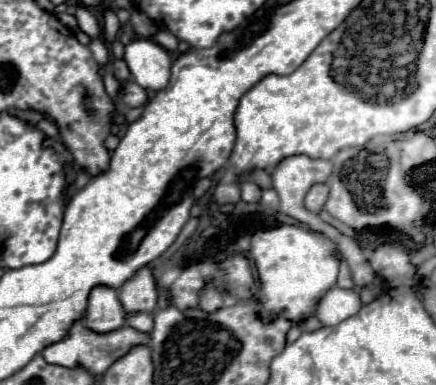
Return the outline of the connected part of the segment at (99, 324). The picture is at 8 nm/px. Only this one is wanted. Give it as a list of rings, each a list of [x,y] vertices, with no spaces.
[[[110,287],[92,289],[84,325],[94,333],[110,333],[126,325],[126,311],[120,305],[114,289]]]

